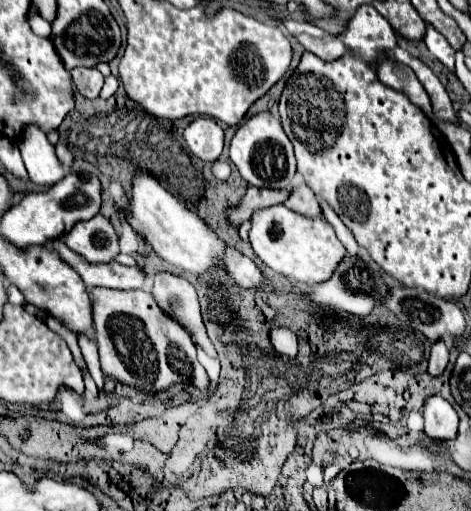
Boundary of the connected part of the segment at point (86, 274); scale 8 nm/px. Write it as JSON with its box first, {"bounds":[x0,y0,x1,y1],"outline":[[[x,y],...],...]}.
{"bounds":[48,239,146,289],"outline":[[[54,239],[48,247],[56,249],[60,257],[82,277],[86,287],[112,287],[112,289],[142,289],[146,273],[140,267],[124,267],[116,261],[112,263],[88,263],[80,259],[74,251],[66,247],[62,239]]]}

